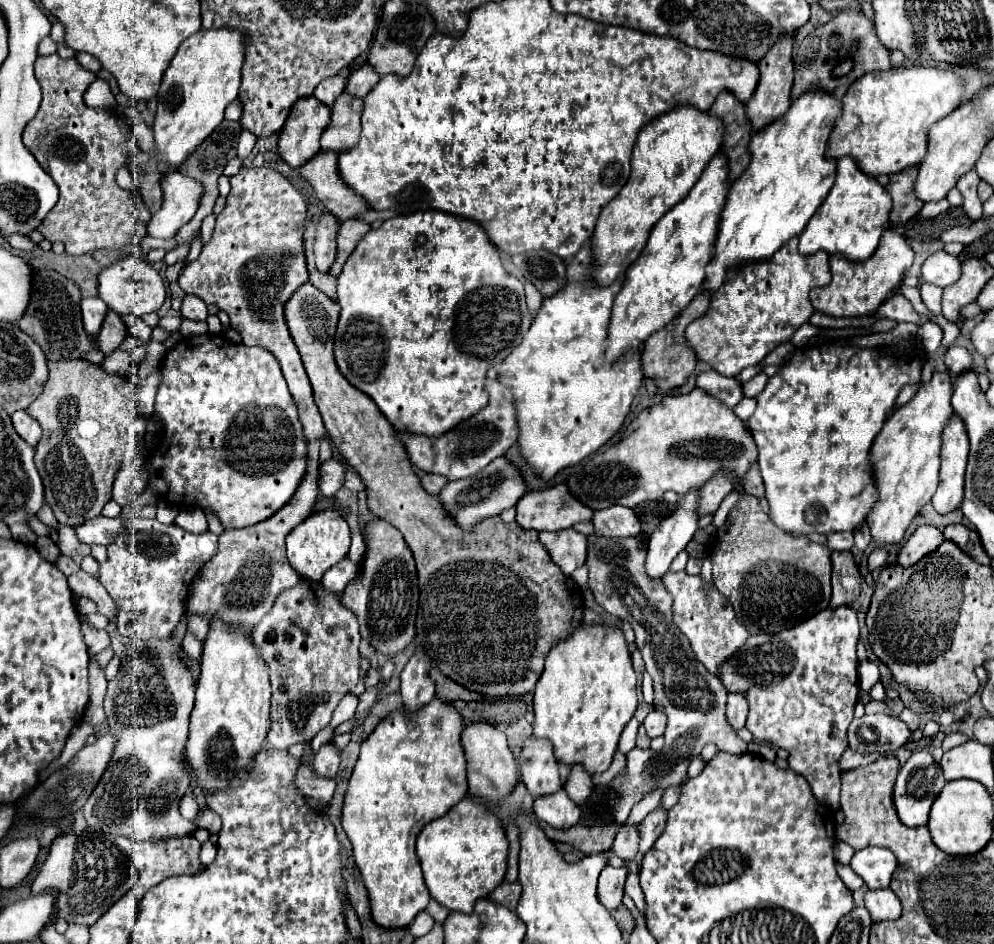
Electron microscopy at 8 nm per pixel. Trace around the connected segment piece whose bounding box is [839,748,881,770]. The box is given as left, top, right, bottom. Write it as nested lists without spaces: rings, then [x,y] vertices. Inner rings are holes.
[[[851,748],[845,750],[845,754],[841,756],[839,760],[839,768],[841,770],[851,770],[851,768],[857,768],[857,766],[863,766],[863,764],[869,764],[873,760],[877,760],[881,754],[863,754],[863,752],[855,752]]]

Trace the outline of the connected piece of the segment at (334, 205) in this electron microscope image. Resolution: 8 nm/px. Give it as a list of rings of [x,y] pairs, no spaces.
[[[319,152],[305,166],[301,166],[299,172],[313,186],[315,196],[323,202],[323,206],[339,216],[339,220],[349,220],[371,210],[363,204],[361,196],[355,196],[355,192],[339,180],[337,156],[333,152]]]

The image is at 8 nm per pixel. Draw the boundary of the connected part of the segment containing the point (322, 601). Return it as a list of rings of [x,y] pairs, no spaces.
[[[301,580],[299,586],[285,590],[275,608],[255,626],[253,642],[259,650],[259,656],[269,668],[271,678],[271,720],[273,726],[267,734],[267,744],[275,750],[287,750],[293,744],[307,744],[313,736],[329,726],[333,710],[339,700],[355,688],[359,682],[359,624],[355,614],[339,604],[335,596],[331,596],[321,582]]]

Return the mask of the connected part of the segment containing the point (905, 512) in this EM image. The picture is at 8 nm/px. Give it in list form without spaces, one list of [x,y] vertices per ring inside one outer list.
[[[933,374],[933,380],[919,388],[915,398],[901,406],[891,420],[885,422],[883,430],[873,442],[869,460],[873,464],[873,480],[879,492],[879,500],[867,514],[867,526],[875,544],[901,544],[905,530],[923,508],[939,484],[939,450],[941,430],[947,418],[953,414],[951,408],[951,376]]]

